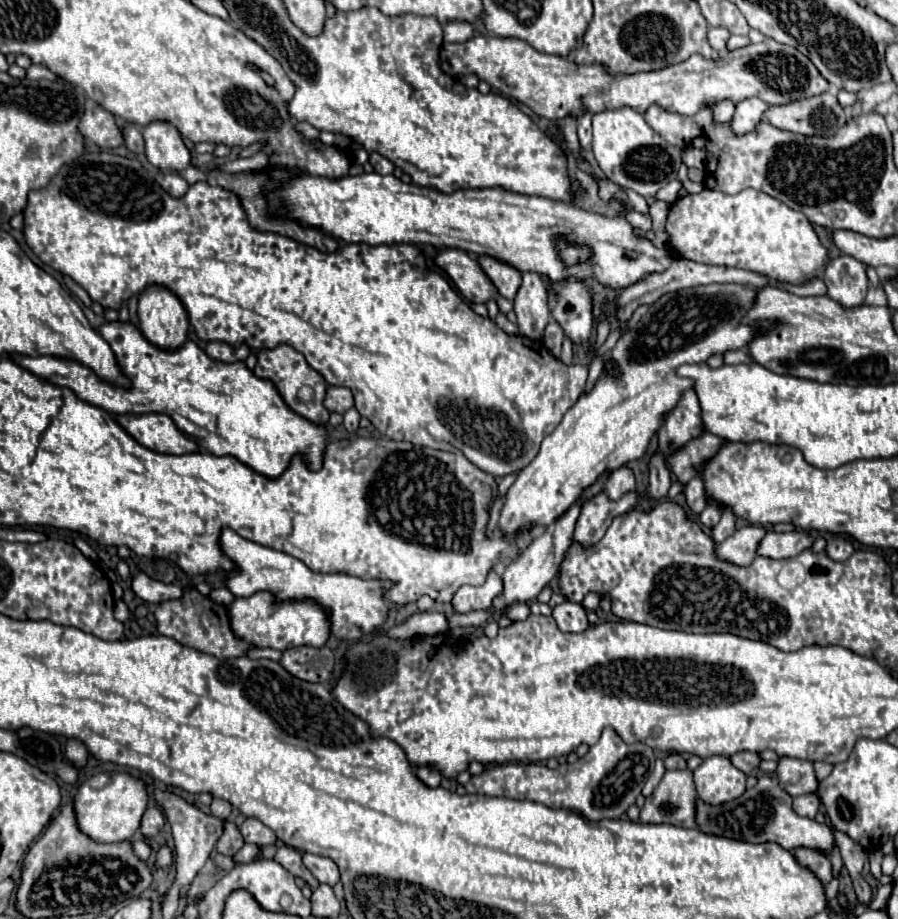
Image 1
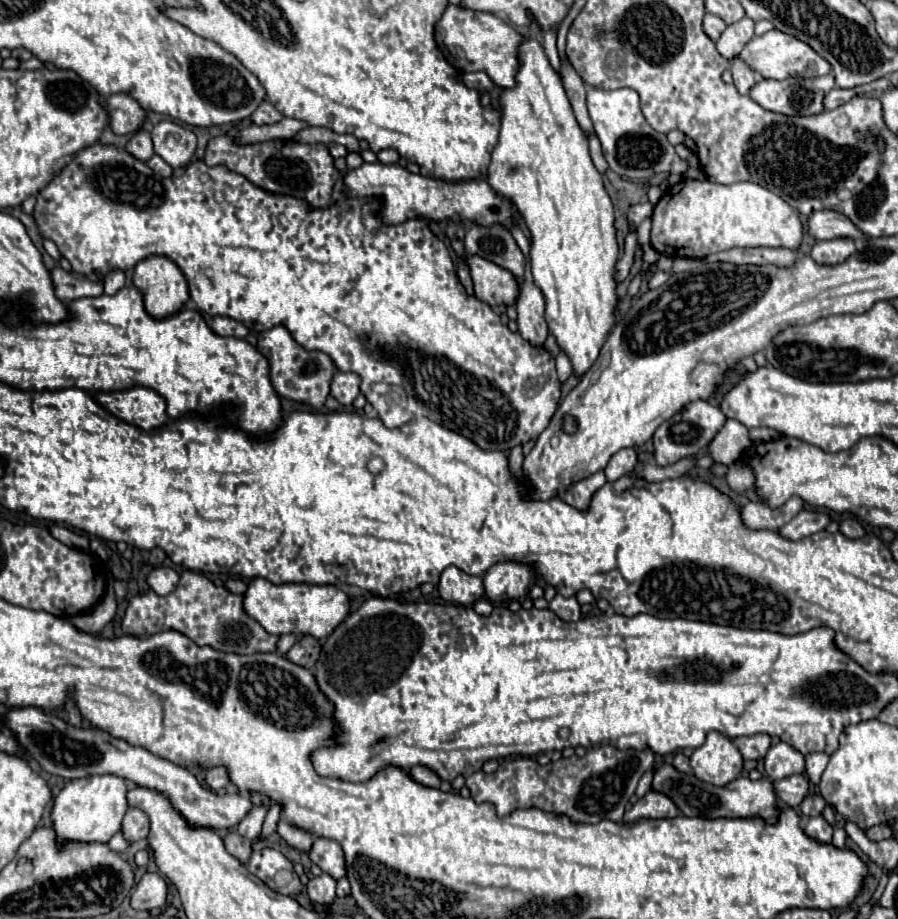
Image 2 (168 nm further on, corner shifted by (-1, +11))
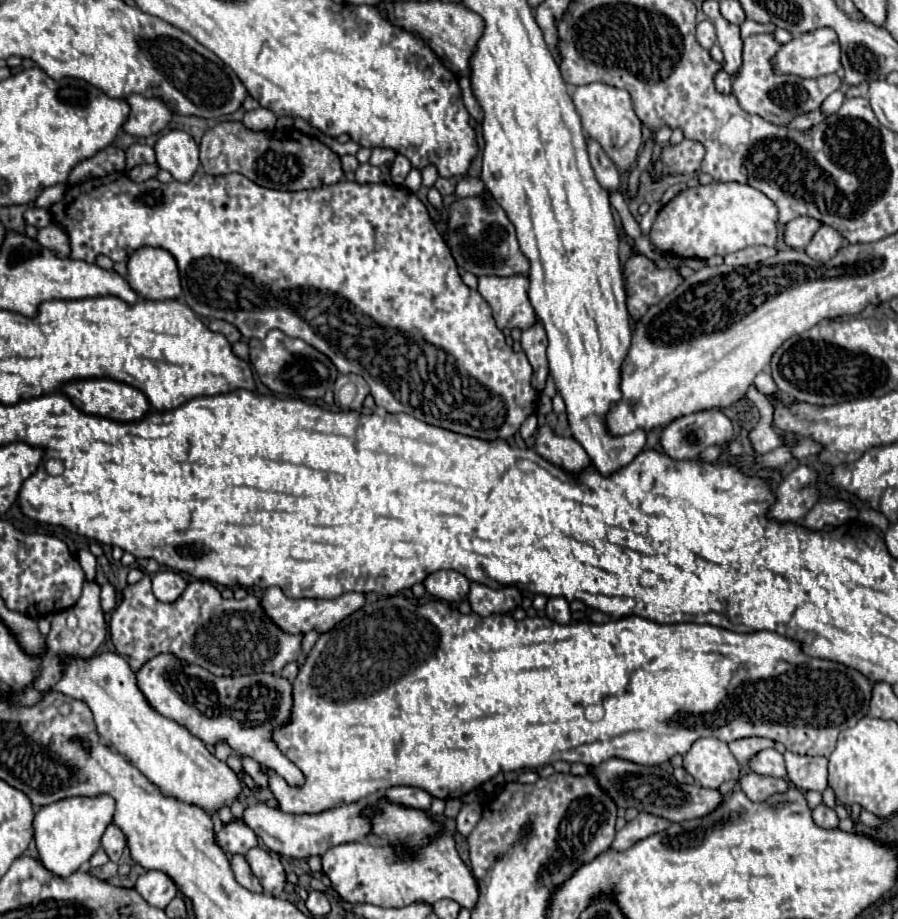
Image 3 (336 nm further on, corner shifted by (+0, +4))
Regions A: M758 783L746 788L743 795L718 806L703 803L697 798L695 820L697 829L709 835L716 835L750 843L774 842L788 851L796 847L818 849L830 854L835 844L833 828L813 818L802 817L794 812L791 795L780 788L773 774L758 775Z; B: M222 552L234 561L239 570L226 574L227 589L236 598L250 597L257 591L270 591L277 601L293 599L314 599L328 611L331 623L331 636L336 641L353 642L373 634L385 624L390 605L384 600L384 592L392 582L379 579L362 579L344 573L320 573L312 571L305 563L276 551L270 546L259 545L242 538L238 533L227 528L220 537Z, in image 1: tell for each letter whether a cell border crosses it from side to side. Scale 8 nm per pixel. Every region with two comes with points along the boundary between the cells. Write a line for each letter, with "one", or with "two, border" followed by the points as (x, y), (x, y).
A: one
B: one

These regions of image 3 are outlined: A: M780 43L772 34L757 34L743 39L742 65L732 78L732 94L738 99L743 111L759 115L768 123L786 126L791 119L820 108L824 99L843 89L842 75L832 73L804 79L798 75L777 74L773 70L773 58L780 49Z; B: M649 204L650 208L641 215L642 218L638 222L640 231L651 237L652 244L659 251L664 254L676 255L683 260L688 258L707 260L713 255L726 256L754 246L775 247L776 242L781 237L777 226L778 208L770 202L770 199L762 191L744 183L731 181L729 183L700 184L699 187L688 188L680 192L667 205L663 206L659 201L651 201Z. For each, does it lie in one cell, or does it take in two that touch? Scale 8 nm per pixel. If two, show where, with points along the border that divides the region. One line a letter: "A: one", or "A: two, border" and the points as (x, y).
A: one
B: two, border (663, 206), (653, 220), (649, 229), (649, 235)

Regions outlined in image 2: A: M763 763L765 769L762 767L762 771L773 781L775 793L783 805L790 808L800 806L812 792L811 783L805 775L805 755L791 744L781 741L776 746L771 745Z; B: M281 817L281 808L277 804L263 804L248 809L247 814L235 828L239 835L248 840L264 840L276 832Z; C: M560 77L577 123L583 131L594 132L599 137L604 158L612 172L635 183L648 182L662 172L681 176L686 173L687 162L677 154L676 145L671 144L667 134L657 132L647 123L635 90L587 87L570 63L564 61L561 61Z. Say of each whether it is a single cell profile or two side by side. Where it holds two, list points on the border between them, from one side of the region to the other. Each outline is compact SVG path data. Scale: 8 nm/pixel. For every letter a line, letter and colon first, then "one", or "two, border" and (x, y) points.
A: two, border (804, 775), (793, 774), (773, 781)
B: two, border (269, 804), (257, 836), (258, 838)
C: two, border (587, 87), (585, 89), (585, 105), (594, 131)

